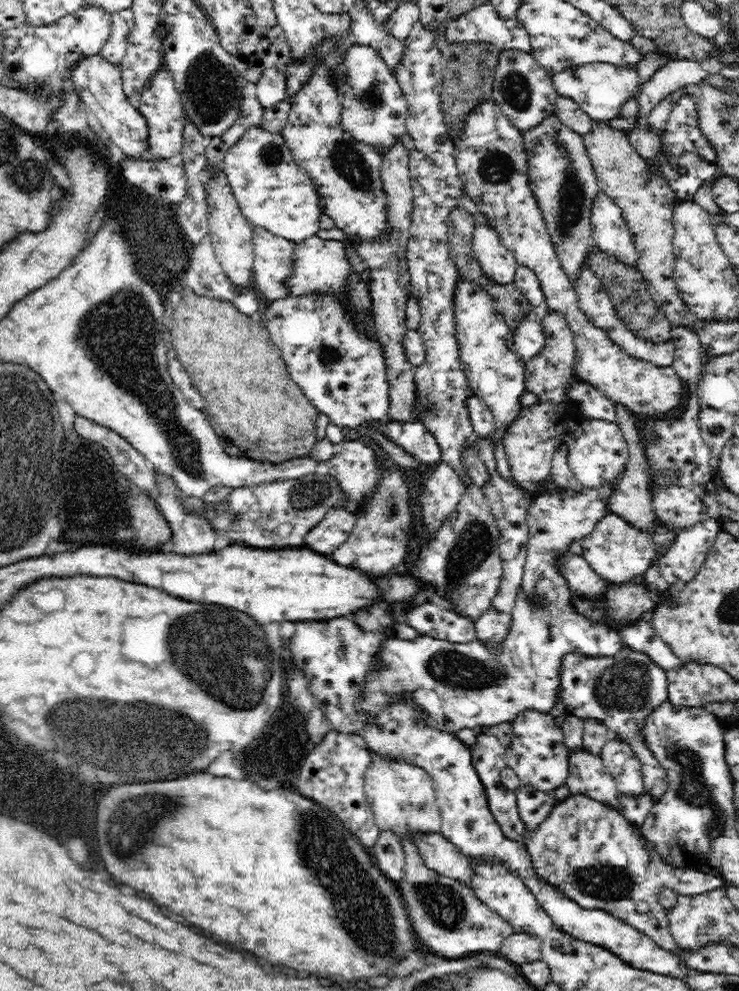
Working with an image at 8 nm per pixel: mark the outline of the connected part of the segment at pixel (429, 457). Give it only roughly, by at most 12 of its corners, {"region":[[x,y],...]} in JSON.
{"region":[[418,422],[368,425],[426,464],[441,462],[438,441]]}

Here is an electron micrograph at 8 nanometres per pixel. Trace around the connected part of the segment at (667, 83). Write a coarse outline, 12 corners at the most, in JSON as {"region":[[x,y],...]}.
{"region":[[720,62],[664,64],[639,88],[636,114],[644,122],[678,88],[718,74]]}

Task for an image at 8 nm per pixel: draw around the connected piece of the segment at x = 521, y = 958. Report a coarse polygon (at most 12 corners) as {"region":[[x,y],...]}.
{"region":[[515,932],[498,953],[518,966],[542,958],[542,941]]}

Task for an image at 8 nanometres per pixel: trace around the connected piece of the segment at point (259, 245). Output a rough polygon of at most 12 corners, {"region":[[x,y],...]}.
{"region":[[253,228],[253,289],[289,297],[297,243]]}

